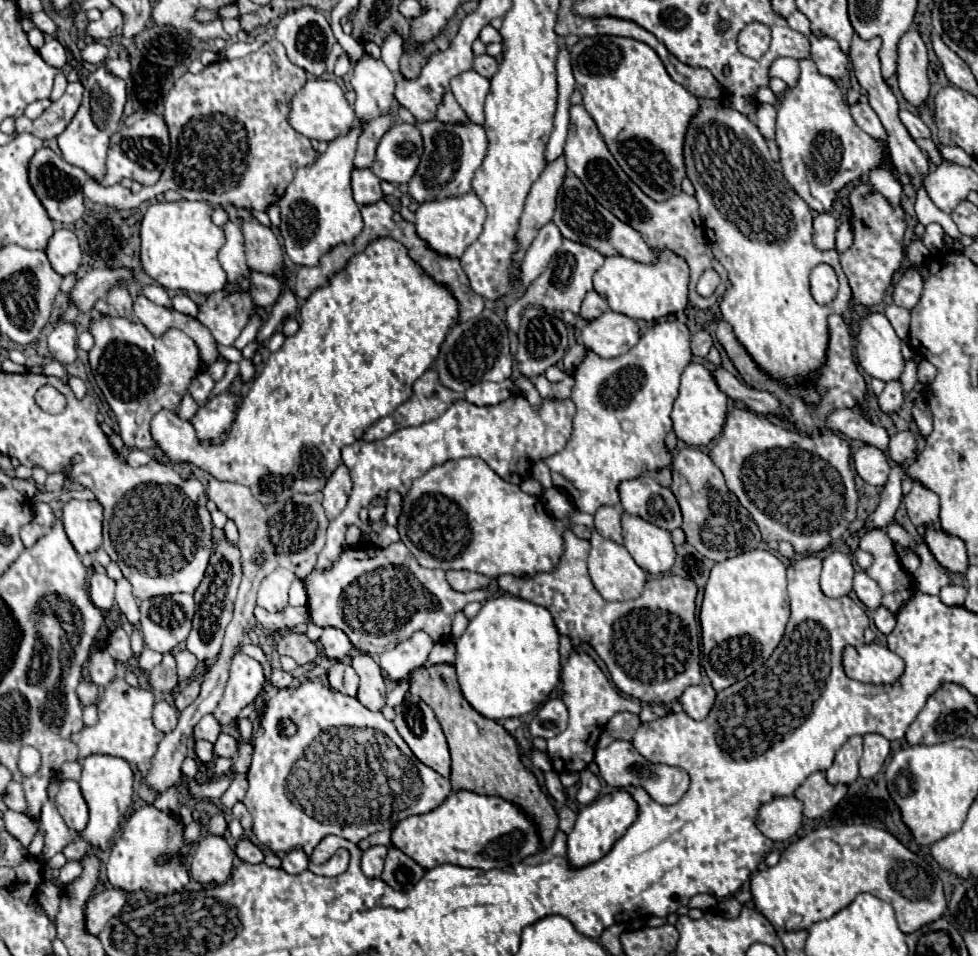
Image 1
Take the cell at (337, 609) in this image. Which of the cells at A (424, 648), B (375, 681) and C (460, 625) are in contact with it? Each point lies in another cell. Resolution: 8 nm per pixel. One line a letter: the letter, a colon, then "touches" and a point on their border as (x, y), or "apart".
A: touches (409, 638)
B: touches (364, 653)
C: touches (450, 625)

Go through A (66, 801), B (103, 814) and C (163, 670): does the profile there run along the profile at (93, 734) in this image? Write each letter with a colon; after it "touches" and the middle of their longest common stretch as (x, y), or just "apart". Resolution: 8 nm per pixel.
A: apart
B: touches (110, 755)
C: touches (150, 688)

